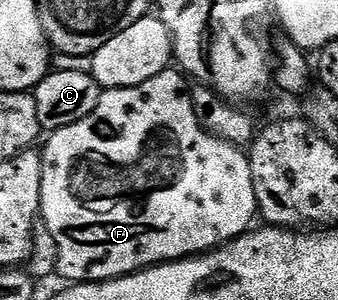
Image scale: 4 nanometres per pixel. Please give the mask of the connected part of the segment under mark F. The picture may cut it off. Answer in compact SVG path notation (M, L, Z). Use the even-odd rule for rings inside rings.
M169 69L158 73L158 77L142 81L142 85L107 88L101 94L94 113L82 117L82 121L74 121L74 125L66 125L51 132L47 138L48 144L42 147L42 189L38 215L46 229L50 231L50 236L54 237L57 245L58 271L69 284L101 283L107 279L120 279L123 275L132 275L135 271L155 267L158 263L187 259L237 239L257 222L254 177L247 154L234 144L211 135L198 121L192 104L189 80L179 70Z

